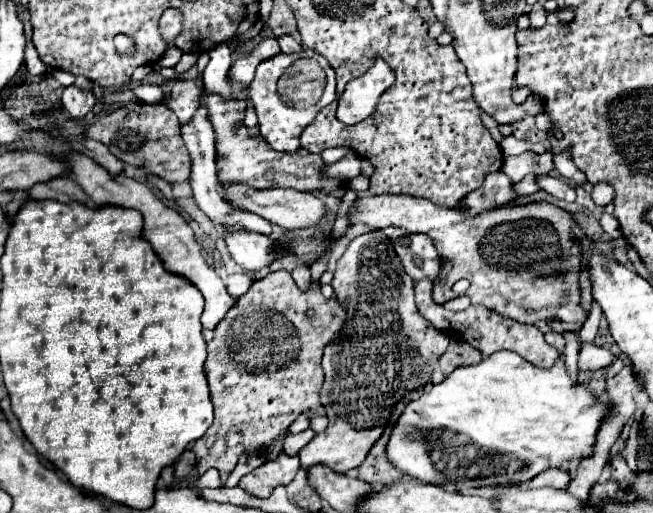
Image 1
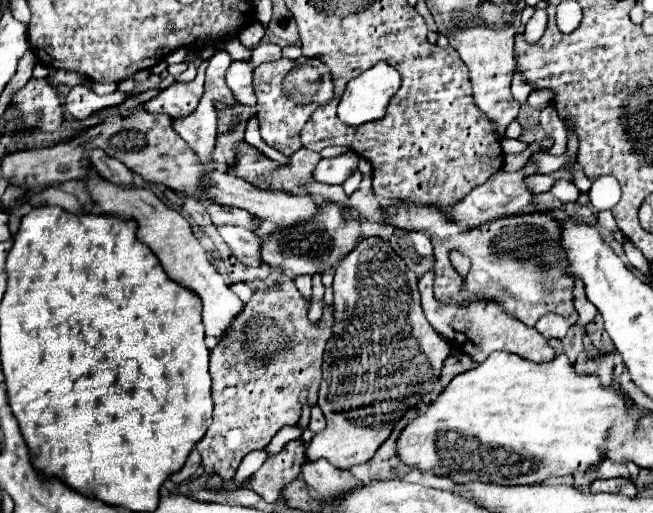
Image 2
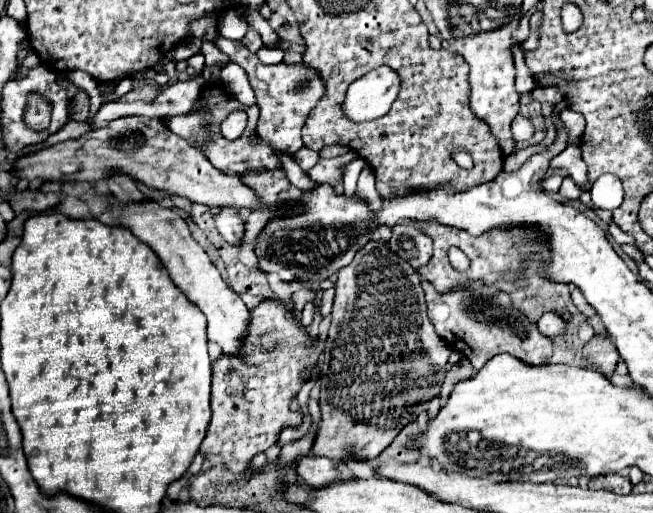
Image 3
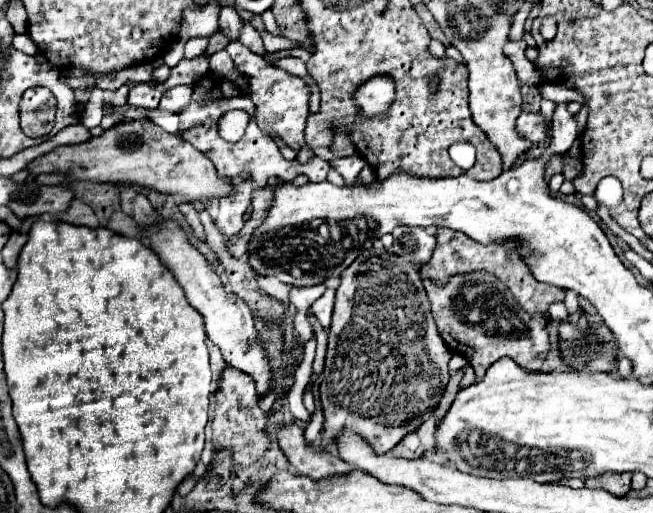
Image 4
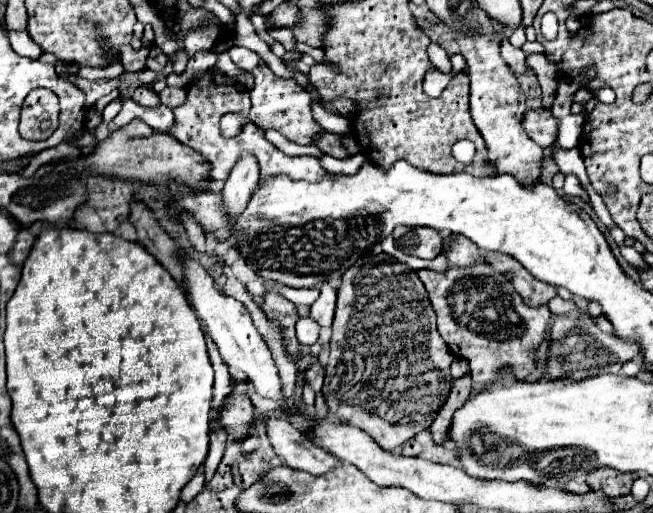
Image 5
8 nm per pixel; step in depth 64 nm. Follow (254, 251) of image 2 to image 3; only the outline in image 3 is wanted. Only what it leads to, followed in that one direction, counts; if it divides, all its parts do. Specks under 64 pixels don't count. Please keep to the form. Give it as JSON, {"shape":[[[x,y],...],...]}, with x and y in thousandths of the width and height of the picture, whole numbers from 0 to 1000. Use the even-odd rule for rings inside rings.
{"shape":[[[340,405],[340,413],[331,421],[331,444],[352,480],[358,483],[374,480],[377,448],[374,448],[374,433],[361,421],[361,405]]]}

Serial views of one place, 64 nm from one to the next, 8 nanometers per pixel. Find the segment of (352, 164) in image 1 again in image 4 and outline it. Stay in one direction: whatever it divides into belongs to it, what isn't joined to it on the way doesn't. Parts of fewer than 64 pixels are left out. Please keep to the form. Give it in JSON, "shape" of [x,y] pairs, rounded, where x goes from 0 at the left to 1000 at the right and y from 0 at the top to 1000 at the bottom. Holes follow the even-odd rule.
{"shape":[[[322,140],[309,156],[303,156],[300,183],[294,187],[294,207],[288,207],[288,214],[276,214],[276,222],[273,222],[276,246],[279,246],[276,265],[285,277],[291,277],[300,292],[315,300],[340,347],[358,347],[358,343],[381,335],[395,363],[406,363],[417,343],[432,347],[435,355],[444,355],[453,339],[469,339],[475,347],[475,355],[496,355],[502,347],[502,335],[508,331],[508,324],[499,312],[481,308],[472,320],[459,320],[453,312],[447,312],[447,316],[435,312],[423,277],[413,265],[398,261],[398,250],[392,246],[392,234],[389,234],[389,218],[392,218],[392,207],[386,207],[386,195],[377,191],[349,152]],[[355,211],[368,211],[383,222],[383,242],[377,250],[377,261],[364,277],[346,277],[334,261],[337,226]]]}

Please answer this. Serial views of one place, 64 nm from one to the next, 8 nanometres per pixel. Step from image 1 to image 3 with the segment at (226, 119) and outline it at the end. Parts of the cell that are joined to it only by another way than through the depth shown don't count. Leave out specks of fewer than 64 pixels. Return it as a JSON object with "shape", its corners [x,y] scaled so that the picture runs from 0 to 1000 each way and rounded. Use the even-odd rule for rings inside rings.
{"shape":[[[462,288],[462,292],[456,292],[456,296],[450,300],[450,312],[453,312],[453,320],[469,335],[469,331],[475,331],[475,327],[490,312],[490,304],[487,304],[487,296],[481,296],[481,292],[475,292],[475,288]],[[401,327],[401,331],[377,331],[368,347],[371,347],[374,359],[389,366],[392,378],[410,402],[420,402],[426,378],[432,370],[444,366],[444,355],[441,355],[441,347],[435,343],[435,335],[429,327],[423,327],[423,331],[407,331],[407,327]]]}

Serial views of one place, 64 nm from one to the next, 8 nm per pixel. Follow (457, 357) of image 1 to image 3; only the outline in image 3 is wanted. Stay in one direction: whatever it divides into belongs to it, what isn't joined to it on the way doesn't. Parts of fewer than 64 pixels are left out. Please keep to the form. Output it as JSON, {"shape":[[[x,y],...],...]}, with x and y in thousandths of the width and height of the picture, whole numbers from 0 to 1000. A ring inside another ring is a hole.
{"shape":[[[708,698],[701,710],[692,710],[689,721],[683,725],[683,737],[680,737],[677,752],[674,752],[674,780],[671,780],[674,791],[680,791],[686,768],[692,764],[692,752],[695,752],[704,737],[720,737],[726,725],[729,725],[729,721],[723,717],[723,710],[720,710],[714,698]]]}

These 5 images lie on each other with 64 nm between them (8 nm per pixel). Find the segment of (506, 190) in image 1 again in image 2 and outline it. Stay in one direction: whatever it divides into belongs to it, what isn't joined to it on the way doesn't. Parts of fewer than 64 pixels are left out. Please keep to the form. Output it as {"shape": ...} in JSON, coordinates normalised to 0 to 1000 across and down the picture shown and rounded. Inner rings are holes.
{"shape":[[[806,327],[802,335],[775,335],[775,331],[763,331],[760,339],[753,339],[738,363],[732,363],[729,370],[723,370],[714,386],[708,386],[695,405],[683,409],[686,425],[692,425],[695,433],[708,437],[708,441],[735,441],[738,433],[747,433],[753,425],[766,425],[766,421],[778,421],[778,417],[796,417],[796,413],[818,413],[824,405],[812,402],[812,386],[815,378],[806,370],[802,363],[802,343],[815,339],[818,327]]]}

